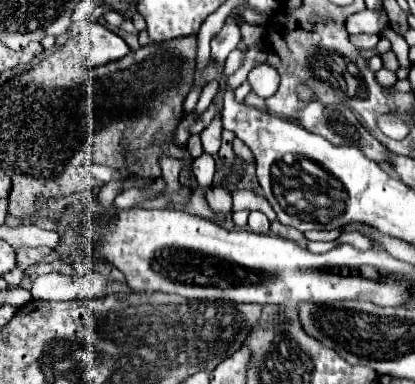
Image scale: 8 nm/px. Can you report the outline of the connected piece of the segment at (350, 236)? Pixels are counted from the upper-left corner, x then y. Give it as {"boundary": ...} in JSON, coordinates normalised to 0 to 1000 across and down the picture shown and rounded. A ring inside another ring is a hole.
{"boundary":[[[829,604],[819,620],[814,620],[814,635],[848,635],[853,646],[863,651],[887,651],[896,641],[896,630],[882,625],[882,615],[872,615],[867,604]]]}

